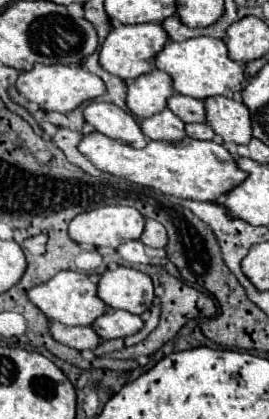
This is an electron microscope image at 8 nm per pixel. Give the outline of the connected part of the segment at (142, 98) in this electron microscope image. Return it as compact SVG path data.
M158 68L126 84L128 84L126 104L138 118L150 118L162 112L168 104L168 98L174 94L172 78Z

